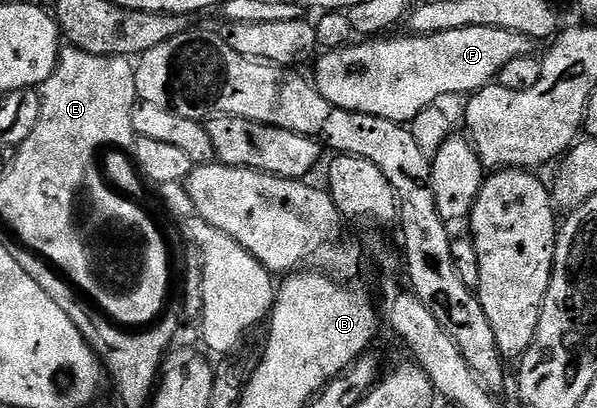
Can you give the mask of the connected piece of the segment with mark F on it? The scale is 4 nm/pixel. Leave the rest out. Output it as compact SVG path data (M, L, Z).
M464 27L430 37L405 35L379 35L373 39L362 39L357 43L343 45L341 49L323 52L322 58L314 65L312 80L318 86L320 95L336 107L353 113L376 115L380 119L392 119L399 123L413 121L416 114L431 108L441 97L449 93L473 95L491 84L507 63L517 57L528 57L535 52L535 42L522 33L500 27Z

